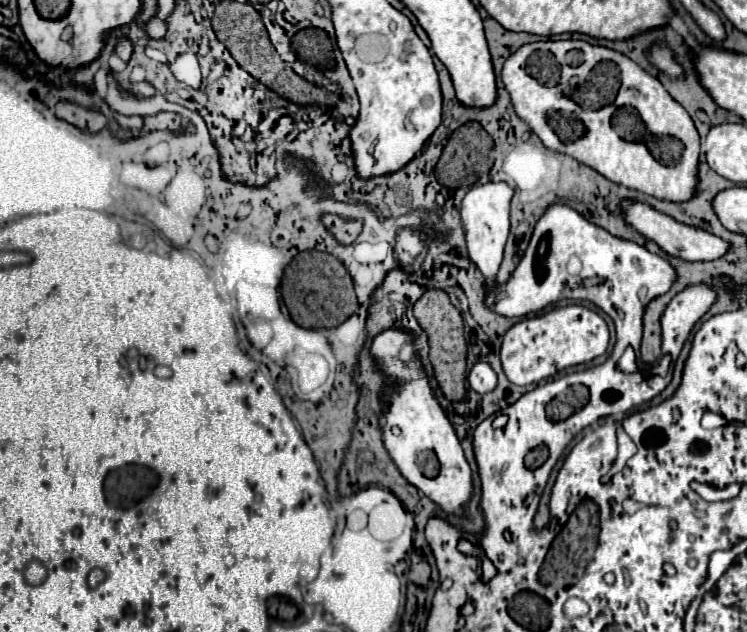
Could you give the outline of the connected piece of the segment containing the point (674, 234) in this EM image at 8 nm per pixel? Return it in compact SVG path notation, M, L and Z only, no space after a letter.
M622 202L620 206L622 206L626 222L632 228L636 228L642 236L646 236L648 240L654 240L670 256L676 256L676 258L682 258L682 260L688 260L688 262L706 262L706 260L718 260L718 258L722 258L730 250L730 244L726 240L722 240L722 238L718 238L718 236L714 236L714 234L710 234L706 230L680 224L674 218L654 210L648 204L642 204L642 202Z

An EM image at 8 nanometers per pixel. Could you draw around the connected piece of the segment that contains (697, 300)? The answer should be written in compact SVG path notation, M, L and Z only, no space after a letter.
M694 284L694 286L688 286L686 290L678 292L670 300L664 320L660 318L660 322L664 322L662 332L667 332L664 334L664 342L662 342L662 346L664 346L662 355L675 352L679 344L683 347L683 342L685 343L688 339L694 324L716 302L716 296L718 296L718 292L714 290L714 286Z

